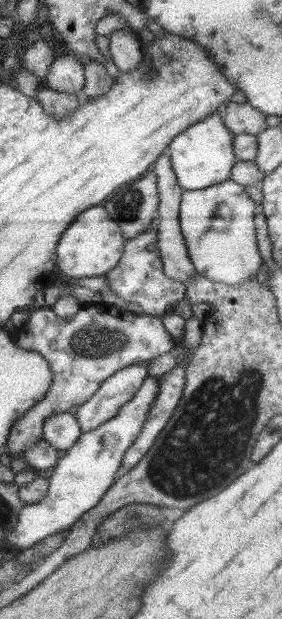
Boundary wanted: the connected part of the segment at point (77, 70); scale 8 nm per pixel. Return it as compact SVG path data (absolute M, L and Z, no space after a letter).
M68 51L49 66L45 85L59 92L77 94L84 86L84 65L75 53Z

